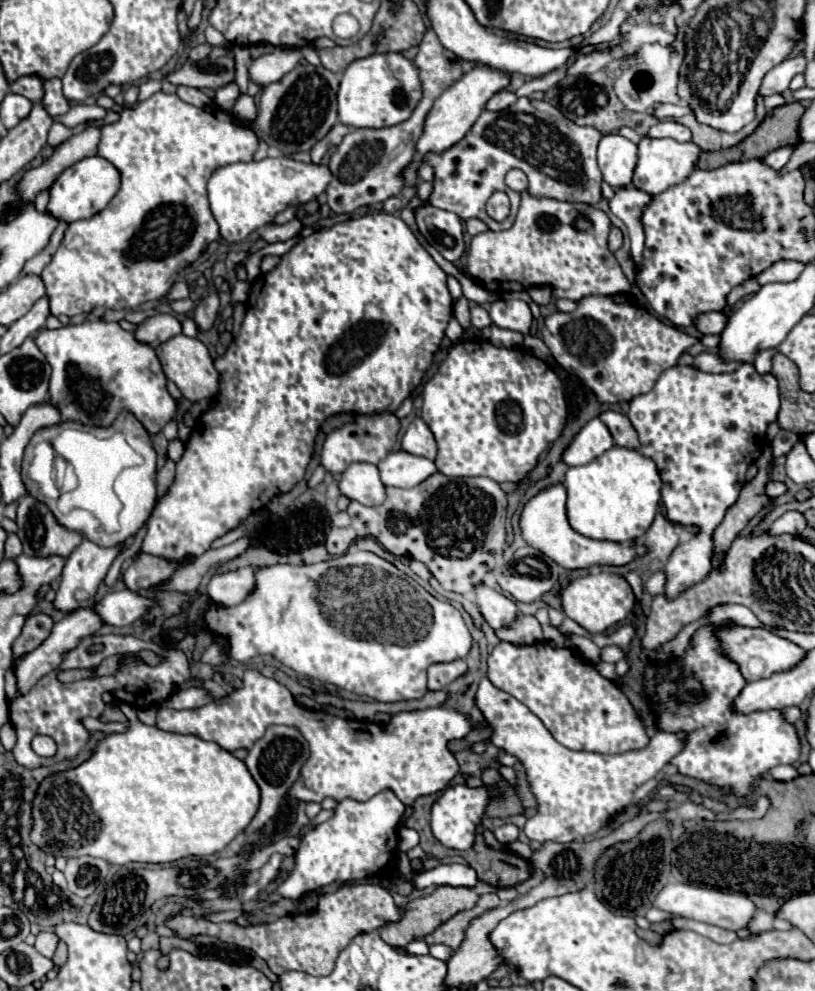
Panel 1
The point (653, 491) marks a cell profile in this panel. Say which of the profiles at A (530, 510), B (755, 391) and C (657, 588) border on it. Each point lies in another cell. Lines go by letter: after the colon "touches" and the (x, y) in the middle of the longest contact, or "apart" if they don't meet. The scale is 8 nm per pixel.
A: touches (581, 533)
B: touches (657, 471)
C: apart

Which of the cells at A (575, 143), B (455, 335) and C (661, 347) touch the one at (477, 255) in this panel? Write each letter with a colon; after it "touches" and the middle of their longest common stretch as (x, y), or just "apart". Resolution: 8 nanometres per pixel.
A: touches (561, 199)
B: apart
C: touches (594, 294)

